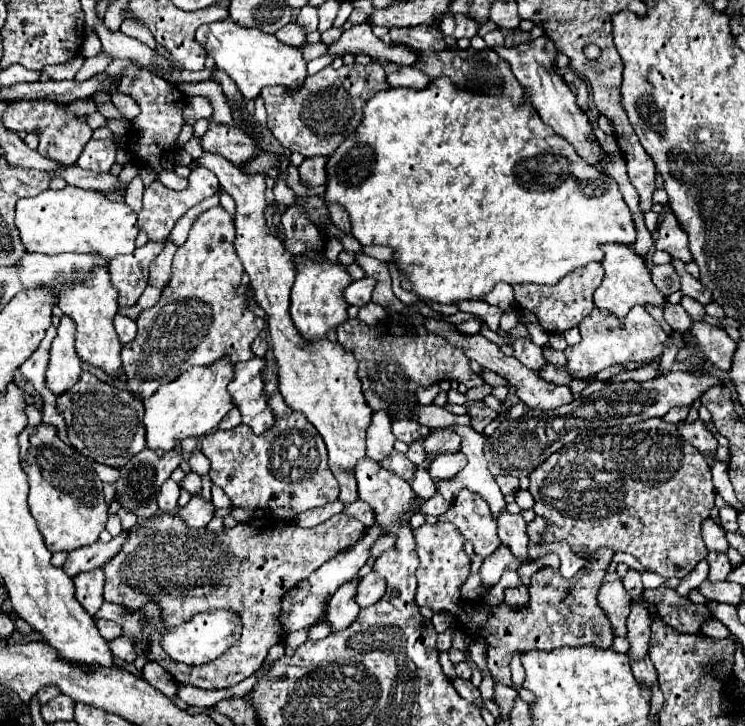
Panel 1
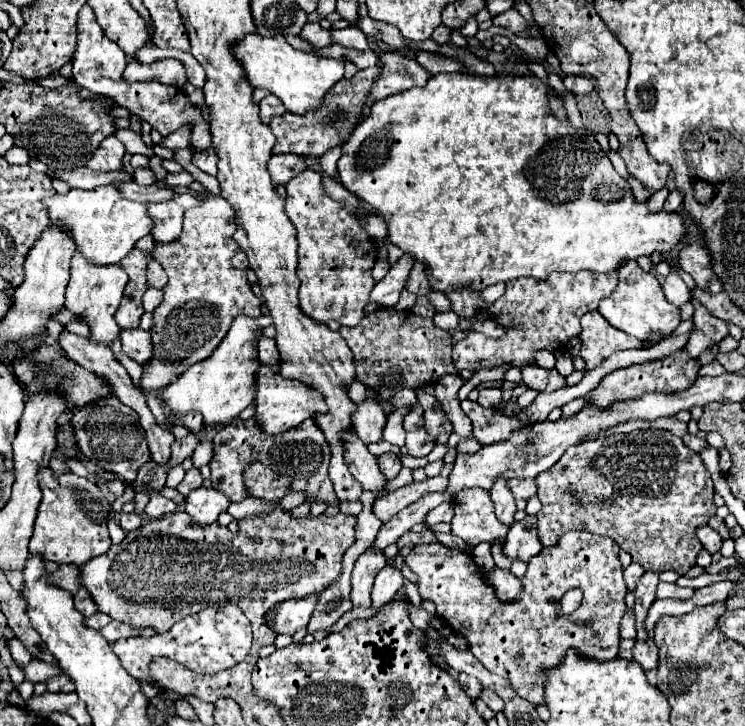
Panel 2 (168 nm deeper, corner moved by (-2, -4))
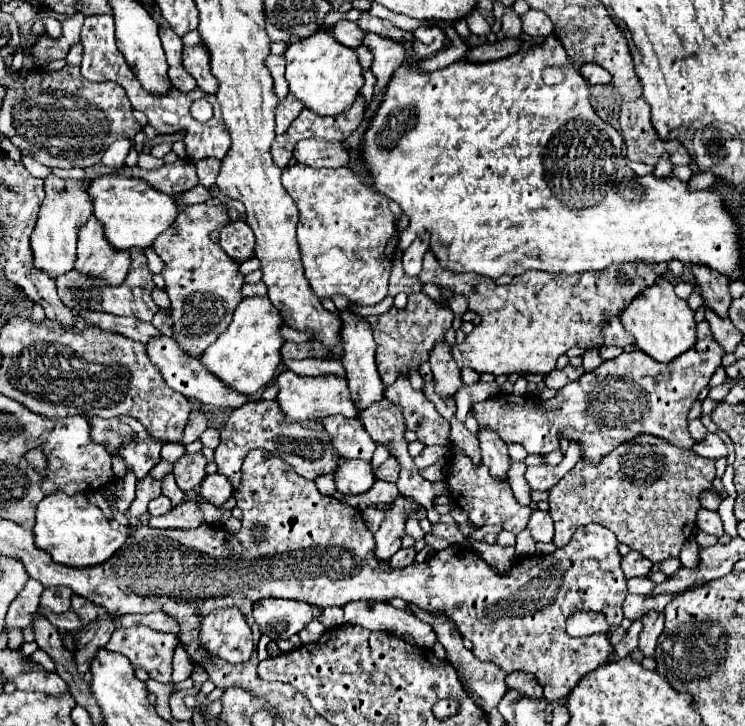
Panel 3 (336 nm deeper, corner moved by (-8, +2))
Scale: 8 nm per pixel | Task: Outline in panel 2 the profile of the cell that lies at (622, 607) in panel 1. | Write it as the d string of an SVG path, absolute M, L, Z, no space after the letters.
M626 608L622 624L620 624L620 636L622 638L636 638L636 626L634 626L634 614L632 608Z

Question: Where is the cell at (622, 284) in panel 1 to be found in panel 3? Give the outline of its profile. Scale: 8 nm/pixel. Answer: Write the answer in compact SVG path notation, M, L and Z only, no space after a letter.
M658 278L654 286L646 288L638 298L634 298L632 304L620 314L620 320L624 328L634 334L636 346L656 362L672 362L696 344L694 310L686 300L680 300L674 294L674 288L666 278Z

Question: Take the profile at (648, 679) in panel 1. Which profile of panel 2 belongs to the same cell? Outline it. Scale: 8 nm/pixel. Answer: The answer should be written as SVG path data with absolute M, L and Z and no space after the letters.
M650 638L648 642L636 642L636 646L632 648L634 660L648 672L654 670L658 666L658 648L654 644L654 640Z

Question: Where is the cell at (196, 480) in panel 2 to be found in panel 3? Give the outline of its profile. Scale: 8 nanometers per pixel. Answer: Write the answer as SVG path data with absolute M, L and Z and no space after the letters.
M196 452L196 454L184 454L180 460L174 462L174 478L176 478L176 484L180 486L182 492L188 492L188 490L194 490L200 486L200 482L204 480L206 472L206 458L202 452Z

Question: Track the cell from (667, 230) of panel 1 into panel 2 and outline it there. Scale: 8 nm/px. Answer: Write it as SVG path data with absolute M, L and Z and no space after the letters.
M682 244L680 254L678 254L678 264L684 272L688 272L694 278L698 288L706 290L706 282L714 276L706 248L698 244Z

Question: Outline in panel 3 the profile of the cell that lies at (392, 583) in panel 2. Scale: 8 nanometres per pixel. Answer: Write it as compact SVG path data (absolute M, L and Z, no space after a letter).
M414 546L412 548L400 548L392 558L390 558L390 566L392 568L404 568L404 566L408 566L408 564L412 564L414 562L414 556L416 556L416 550L414 550Z

